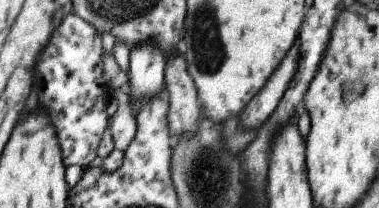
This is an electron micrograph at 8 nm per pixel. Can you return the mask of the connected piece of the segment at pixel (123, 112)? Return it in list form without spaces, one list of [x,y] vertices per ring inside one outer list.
[[[127,87],[118,88],[112,94],[118,99],[118,108],[115,114],[110,117],[110,133],[112,134],[115,147],[124,152],[134,139],[137,121],[131,110]]]

